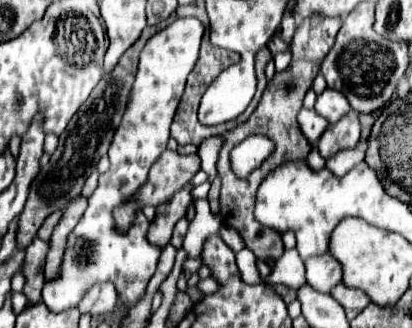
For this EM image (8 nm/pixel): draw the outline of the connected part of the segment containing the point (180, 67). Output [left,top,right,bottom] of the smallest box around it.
[42,18,204,312]

